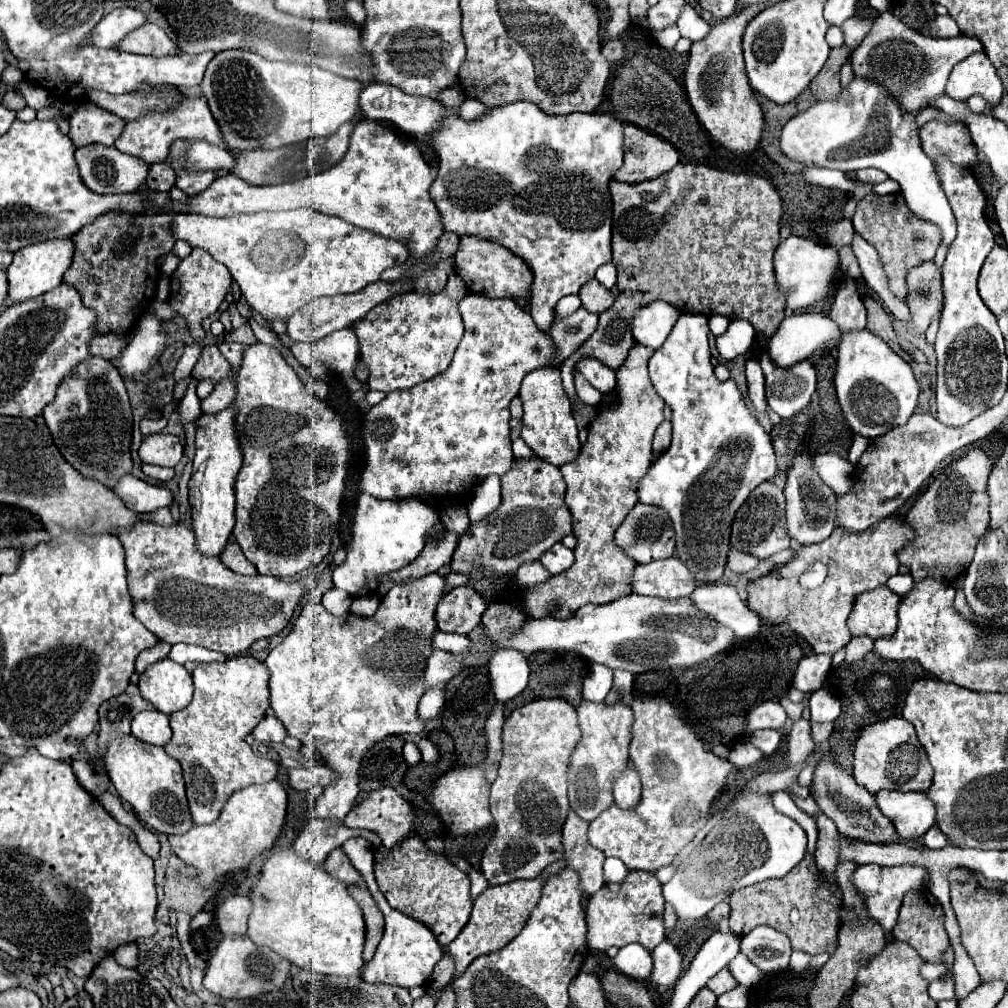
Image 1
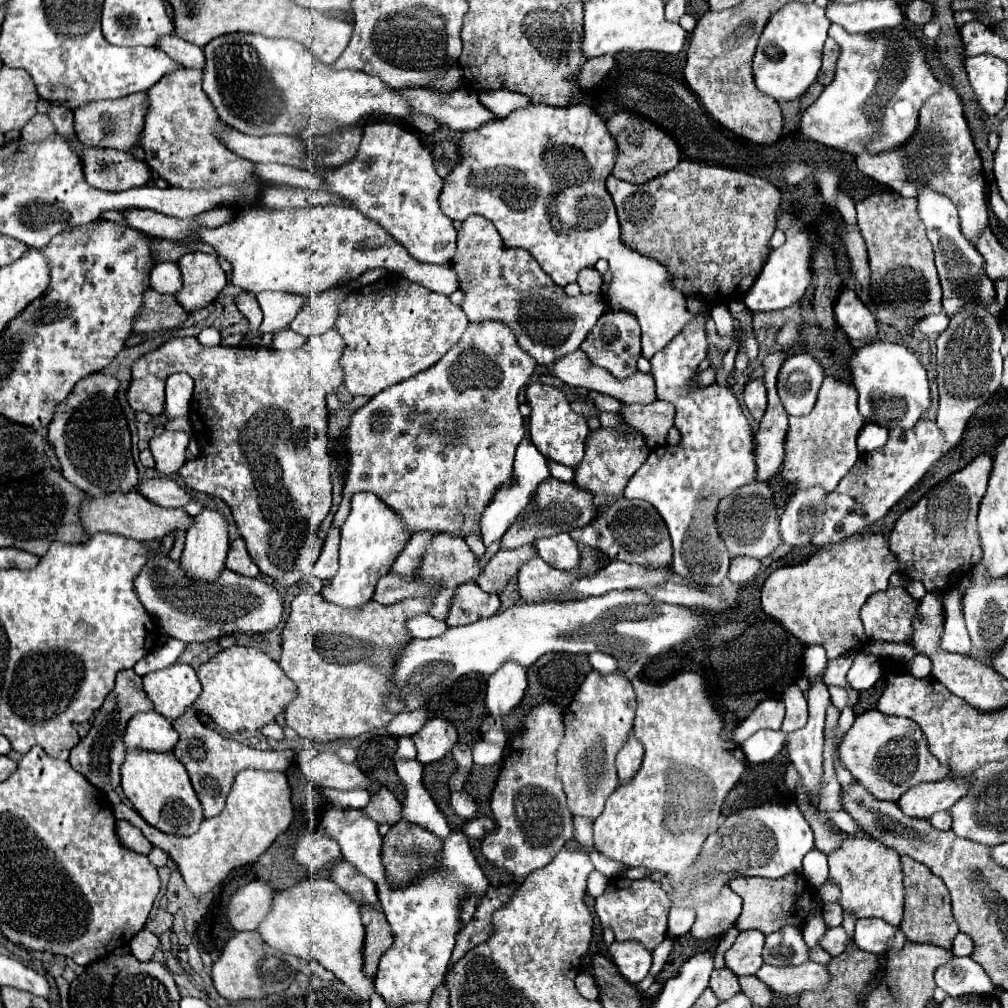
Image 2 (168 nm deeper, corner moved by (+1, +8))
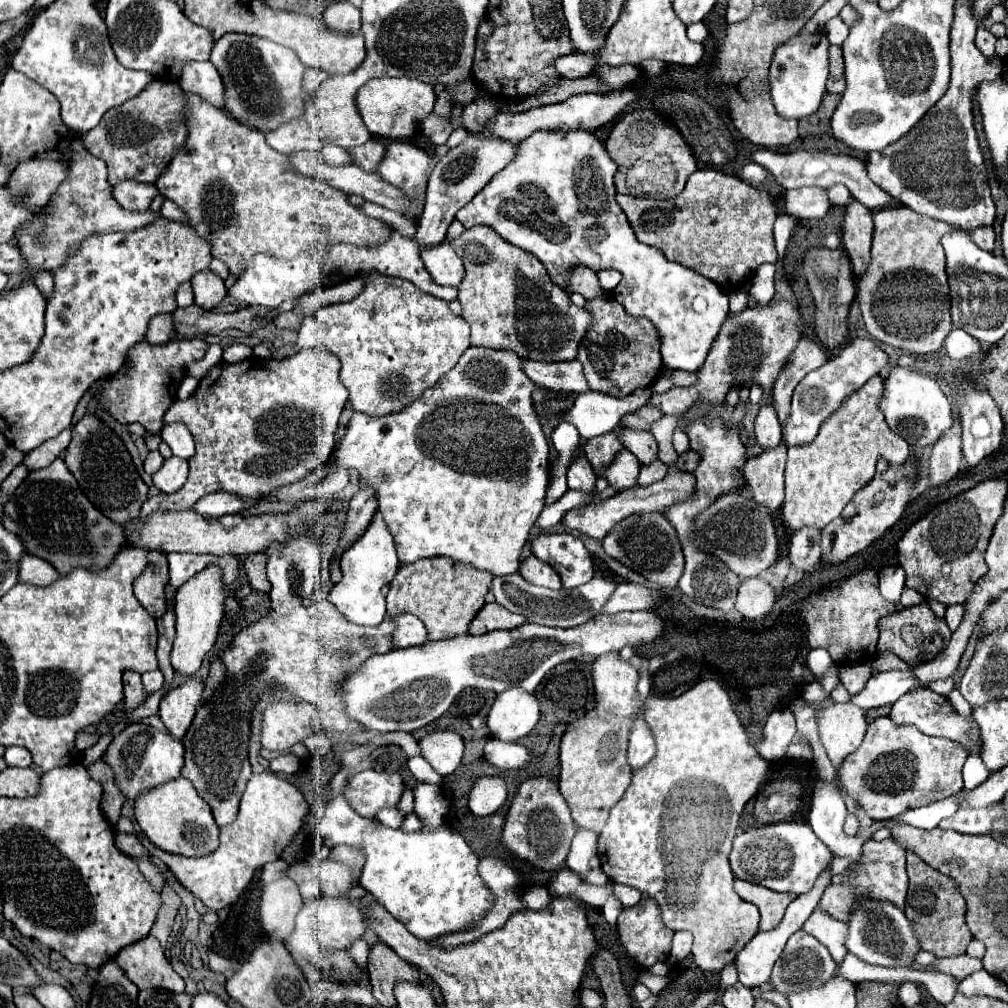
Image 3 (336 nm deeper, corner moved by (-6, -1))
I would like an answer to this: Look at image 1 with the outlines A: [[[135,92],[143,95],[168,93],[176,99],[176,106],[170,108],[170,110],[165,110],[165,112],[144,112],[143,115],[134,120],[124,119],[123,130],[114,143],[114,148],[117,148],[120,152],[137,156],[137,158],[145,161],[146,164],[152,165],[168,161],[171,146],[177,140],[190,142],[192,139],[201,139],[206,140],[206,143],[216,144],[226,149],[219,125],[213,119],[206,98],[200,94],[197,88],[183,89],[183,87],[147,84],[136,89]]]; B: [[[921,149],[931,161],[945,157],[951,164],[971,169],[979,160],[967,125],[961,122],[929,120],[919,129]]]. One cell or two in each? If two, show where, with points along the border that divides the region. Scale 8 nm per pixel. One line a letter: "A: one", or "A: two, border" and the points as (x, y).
A: one
B: one

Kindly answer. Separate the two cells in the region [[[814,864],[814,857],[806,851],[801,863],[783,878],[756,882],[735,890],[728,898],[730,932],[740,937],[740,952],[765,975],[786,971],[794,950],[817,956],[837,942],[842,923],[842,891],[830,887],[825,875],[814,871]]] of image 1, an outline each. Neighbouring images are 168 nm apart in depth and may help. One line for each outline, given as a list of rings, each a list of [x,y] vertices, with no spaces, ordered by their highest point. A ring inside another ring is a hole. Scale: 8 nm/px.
[[[806,851],[801,863],[797,864],[783,878],[776,878],[770,880],[763,880],[756,882],[752,886],[746,886],[741,889],[735,890],[728,898],[728,904],[731,907],[730,915],[727,917],[729,922],[730,932],[734,932],[737,936],[741,937],[746,933],[753,930],[757,926],[767,925],[774,930],[786,934],[789,937],[791,948],[793,951],[799,950],[811,956],[823,954],[827,952],[827,948],[837,942],[838,933],[841,927],[841,909],[843,905],[843,895],[841,888],[830,887],[829,881],[821,872],[816,873],[813,866],[815,864],[814,857],[809,851]]]
[[[762,925],[740,937],[740,952],[770,975],[786,971],[794,951],[786,934]]]

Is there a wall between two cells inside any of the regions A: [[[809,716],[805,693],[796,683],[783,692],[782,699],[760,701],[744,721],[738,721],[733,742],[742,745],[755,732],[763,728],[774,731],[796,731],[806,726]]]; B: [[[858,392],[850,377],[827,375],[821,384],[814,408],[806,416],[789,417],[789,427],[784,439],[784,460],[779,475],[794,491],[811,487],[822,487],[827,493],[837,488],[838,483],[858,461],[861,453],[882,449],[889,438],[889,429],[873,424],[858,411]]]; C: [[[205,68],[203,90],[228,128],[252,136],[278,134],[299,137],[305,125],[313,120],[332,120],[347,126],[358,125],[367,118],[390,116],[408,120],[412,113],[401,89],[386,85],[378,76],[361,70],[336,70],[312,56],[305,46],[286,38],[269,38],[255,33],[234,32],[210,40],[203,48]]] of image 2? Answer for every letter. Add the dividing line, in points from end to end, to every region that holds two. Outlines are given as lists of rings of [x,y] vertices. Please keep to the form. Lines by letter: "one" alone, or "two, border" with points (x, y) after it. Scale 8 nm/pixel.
A: two, border (780, 699), (784, 705), (781, 729)
B: two, border (869, 422), (857, 435), (856, 446), (861, 452)
C: one

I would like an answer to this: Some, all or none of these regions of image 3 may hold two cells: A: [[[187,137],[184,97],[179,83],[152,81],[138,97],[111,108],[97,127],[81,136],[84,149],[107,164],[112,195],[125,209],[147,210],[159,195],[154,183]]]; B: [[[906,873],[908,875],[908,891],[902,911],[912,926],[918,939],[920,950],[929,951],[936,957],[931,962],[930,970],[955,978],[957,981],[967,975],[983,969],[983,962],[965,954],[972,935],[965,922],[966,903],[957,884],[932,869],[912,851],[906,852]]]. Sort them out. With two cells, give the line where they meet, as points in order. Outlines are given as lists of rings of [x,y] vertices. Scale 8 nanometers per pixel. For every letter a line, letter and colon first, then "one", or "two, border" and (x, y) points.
A: two, border (153, 184), (151, 182), (126, 178), (112, 186)
B: two, border (964, 954), (950, 956), (936, 958)

